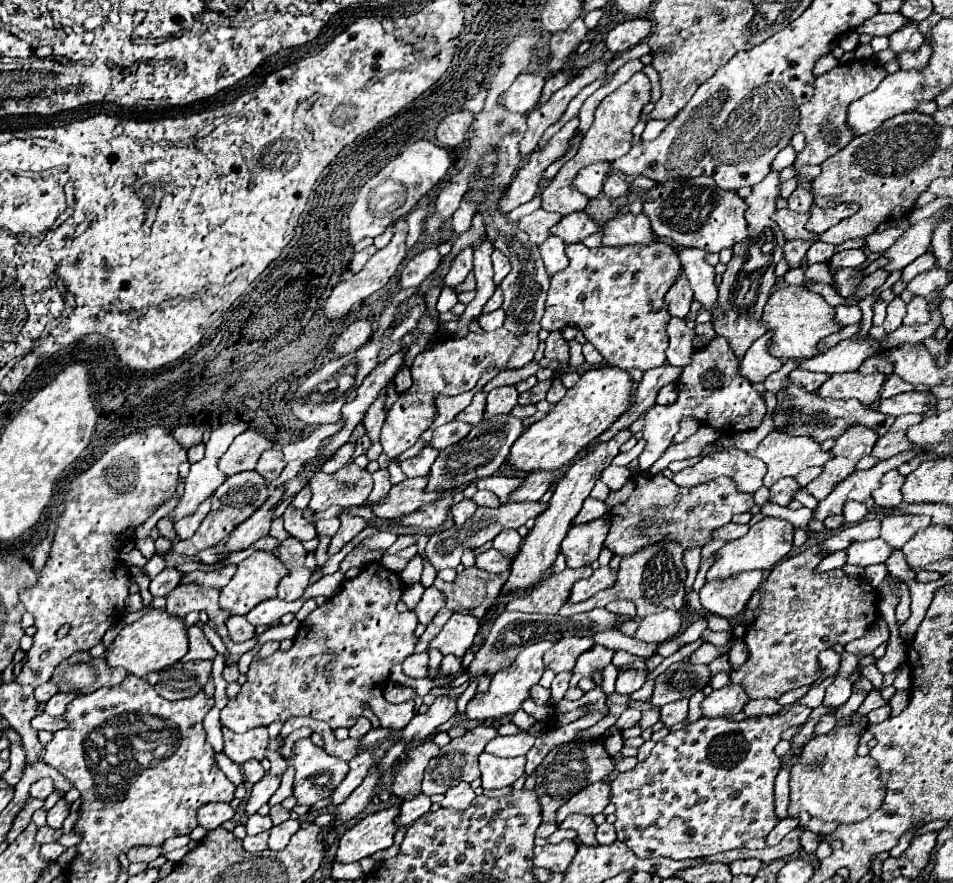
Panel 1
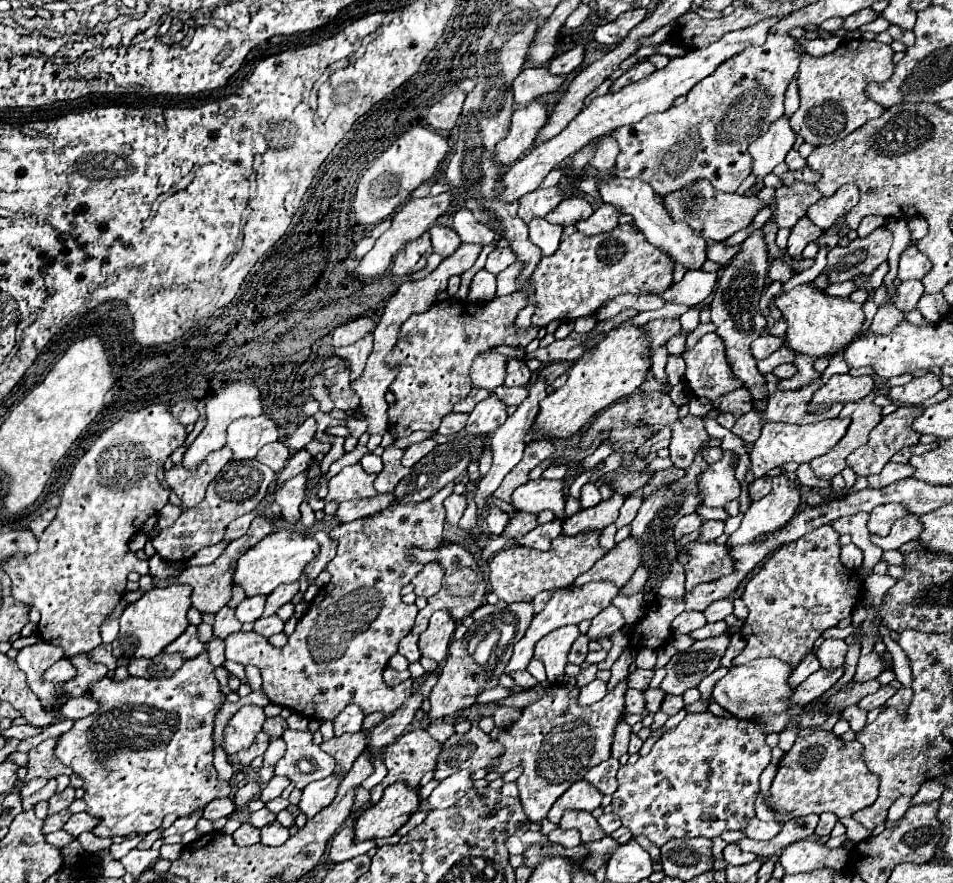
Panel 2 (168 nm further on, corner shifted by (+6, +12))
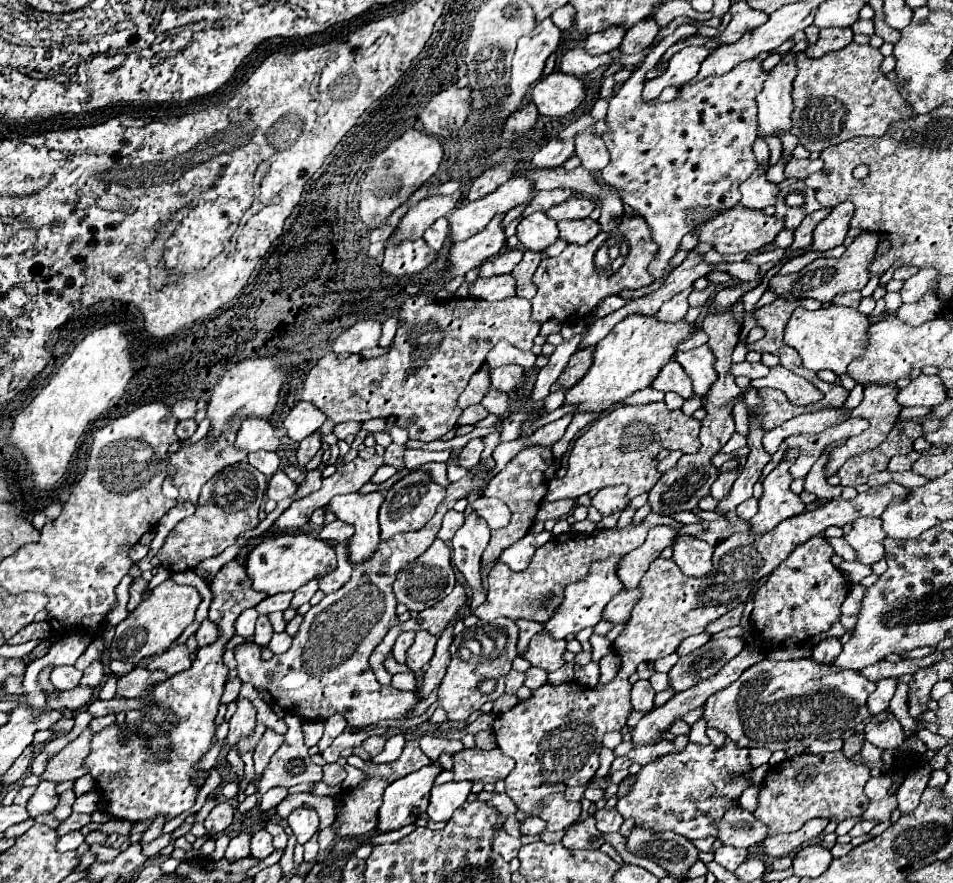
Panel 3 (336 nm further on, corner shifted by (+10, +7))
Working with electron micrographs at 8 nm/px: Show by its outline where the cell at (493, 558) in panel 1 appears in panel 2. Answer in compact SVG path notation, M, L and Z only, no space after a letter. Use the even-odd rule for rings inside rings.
M517 512L513 516L513 520L507 524L503 536L505 538L513 538L513 540L519 540L521 536L525 536L527 532L531 532L535 526L537 526L537 514L525 514L525 512Z

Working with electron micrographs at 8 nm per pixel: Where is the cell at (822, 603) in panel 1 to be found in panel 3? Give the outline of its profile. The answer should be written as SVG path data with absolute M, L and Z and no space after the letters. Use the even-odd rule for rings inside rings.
M815 535L797 545L793 553L765 577L753 595L753 611L749 617L753 631L761 639L769 641L773 647L795 647L829 631L829 627L839 621L841 603L845 601L851 583L837 567L833 567L833 555L831 543L823 535Z

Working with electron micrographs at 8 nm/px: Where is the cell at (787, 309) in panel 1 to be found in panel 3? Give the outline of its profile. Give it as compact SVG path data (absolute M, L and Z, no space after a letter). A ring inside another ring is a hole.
M829 305L817 311L797 307L785 327L785 343L797 349L807 369L811 371L829 369L835 375L841 375L847 371L851 359L855 359L863 351L867 339L867 327L869 319L851 307Z

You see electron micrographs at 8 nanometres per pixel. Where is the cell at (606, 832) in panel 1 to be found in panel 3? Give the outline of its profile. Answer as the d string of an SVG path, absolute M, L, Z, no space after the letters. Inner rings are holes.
M599 809L595 813L595 819L597 819L597 829L601 833L613 833L613 831L619 831L619 827L623 825L623 817L615 811L615 809Z

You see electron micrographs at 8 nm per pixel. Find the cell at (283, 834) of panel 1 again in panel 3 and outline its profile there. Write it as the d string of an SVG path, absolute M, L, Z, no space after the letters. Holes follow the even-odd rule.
M257 831L251 839L251 855L257 859L265 859L267 855L273 853L273 837L267 831Z

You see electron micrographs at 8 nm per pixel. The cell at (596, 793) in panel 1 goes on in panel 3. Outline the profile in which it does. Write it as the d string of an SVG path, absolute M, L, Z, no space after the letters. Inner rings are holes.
M563 793L551 795L545 799L545 805L539 813L543 821L547 821L547 831L559 831L573 825L581 815L581 803L565 799Z

